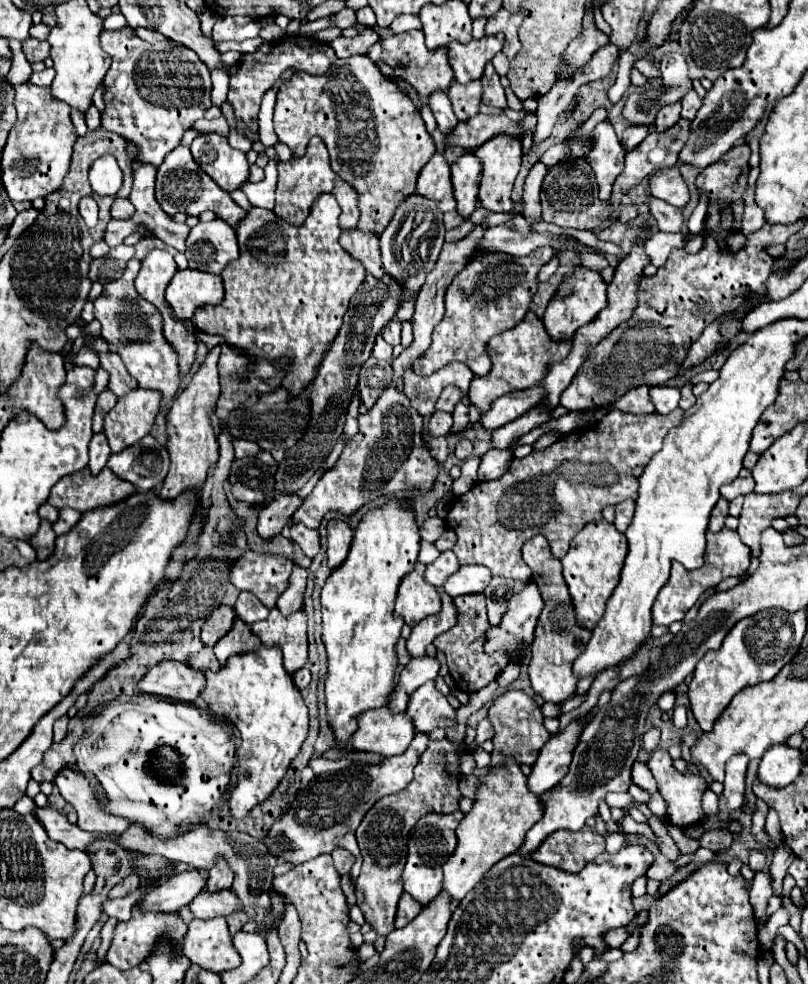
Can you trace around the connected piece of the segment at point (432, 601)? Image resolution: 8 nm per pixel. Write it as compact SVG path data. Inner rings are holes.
M417 561L415 569L409 575L405 575L405 579L399 585L395 615L403 617L403 621L409 627L415 627L421 619L425 619L427 615L433 615L441 609L437 589L433 585L425 583L423 573L425 573L425 565Z

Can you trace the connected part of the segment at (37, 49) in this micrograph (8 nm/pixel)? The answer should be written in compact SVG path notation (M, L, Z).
M29 37L29 39L23 41L23 53L25 53L25 57L27 57L29 63L45 61L49 57L49 43Z

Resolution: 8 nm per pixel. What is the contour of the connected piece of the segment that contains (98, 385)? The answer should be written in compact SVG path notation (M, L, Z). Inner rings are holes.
M99 367L99 369L95 371L95 381L93 381L93 391L95 391L97 395L99 395L99 393L101 393L101 391L103 391L103 389L105 389L107 385L109 385L109 373L107 373L105 369L101 369L101 367Z

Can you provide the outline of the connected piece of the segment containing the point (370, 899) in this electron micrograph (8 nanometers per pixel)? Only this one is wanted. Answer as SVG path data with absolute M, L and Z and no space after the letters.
M441 739L441 741L431 741L427 751L421 755L417 767L415 767L415 777L413 781L399 793L395 795L387 795L383 799L379 799L369 811L367 815L363 817L359 829L357 829L357 843L359 843L359 849L361 849L361 855L363 855L363 869L361 869L361 875L355 883L355 889L357 889L357 907L363 911L365 915L365 921L371 925L371 929L377 931L377 935L389 935L395 925L395 911L397 911L397 901L403 893L403 881L401 881L401 873L403 873L403 867L405 867L405 861L407 861L407 837L409 837L409 831L411 827L427 813L431 811L437 811L437 813L451 813L453 809L459 809L459 799L461 799L461 793L457 789L457 783L459 783L459 753L455 749L455 745L447 739Z

